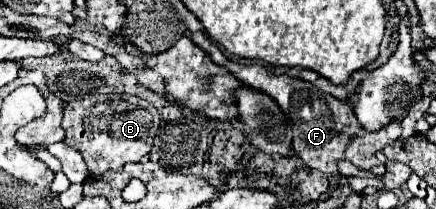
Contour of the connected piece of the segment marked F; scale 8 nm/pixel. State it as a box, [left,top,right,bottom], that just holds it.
[189,32,401,174]

